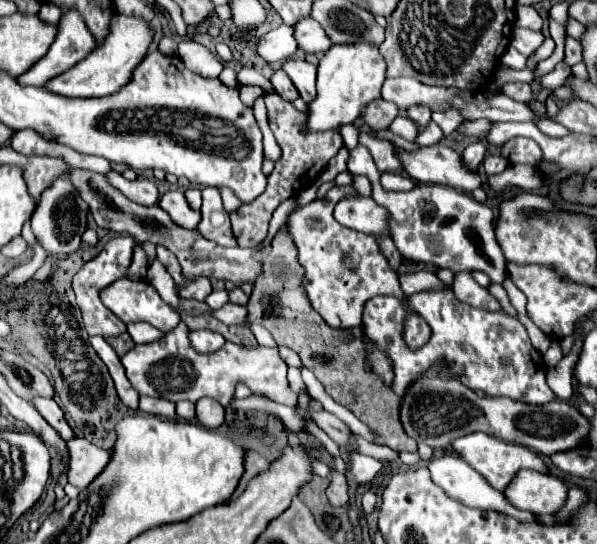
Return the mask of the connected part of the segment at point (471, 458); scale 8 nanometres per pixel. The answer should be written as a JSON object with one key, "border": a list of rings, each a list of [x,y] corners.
{"border":[[[472,433],[472,435],[460,437],[458,441],[454,441],[454,449],[460,457],[466,459],[466,463],[470,463],[498,491],[504,491],[512,483],[516,473],[522,469],[534,469],[538,473],[550,473],[550,469],[544,465],[540,455],[536,455],[534,451],[530,451],[522,445],[506,443],[506,441],[500,441],[494,437],[486,437],[482,433]]]}

